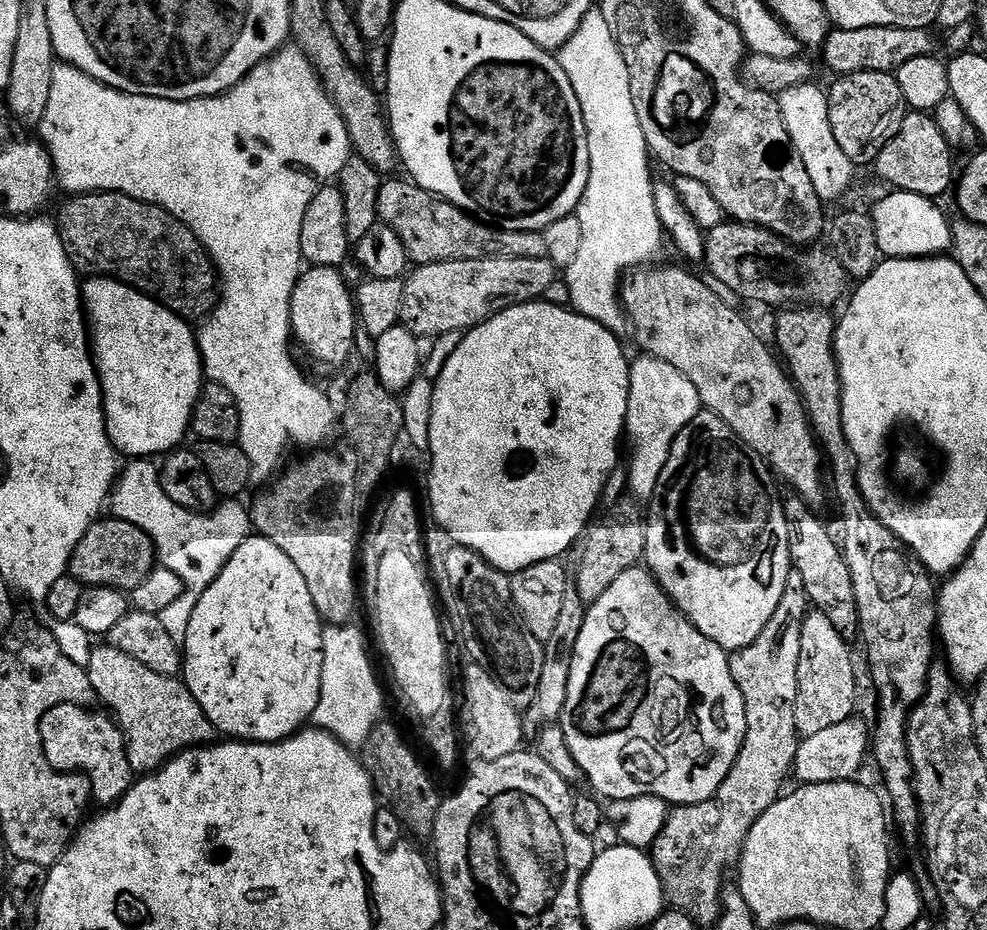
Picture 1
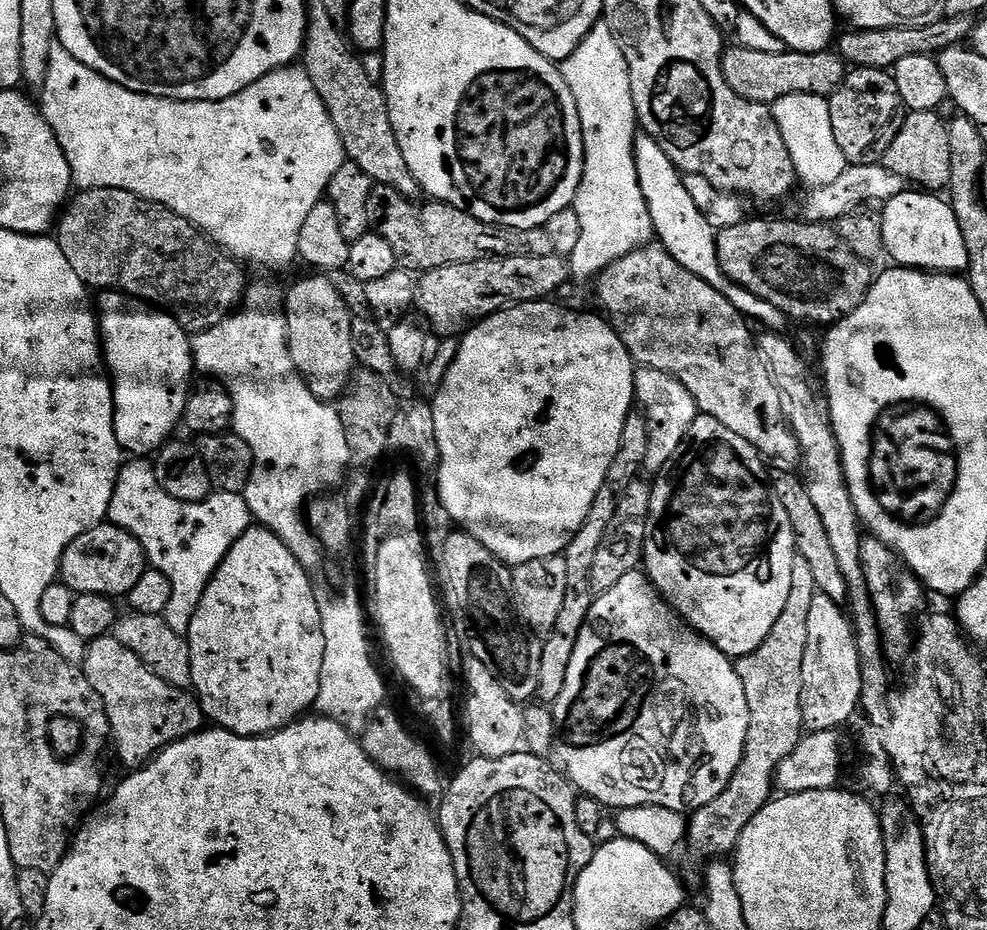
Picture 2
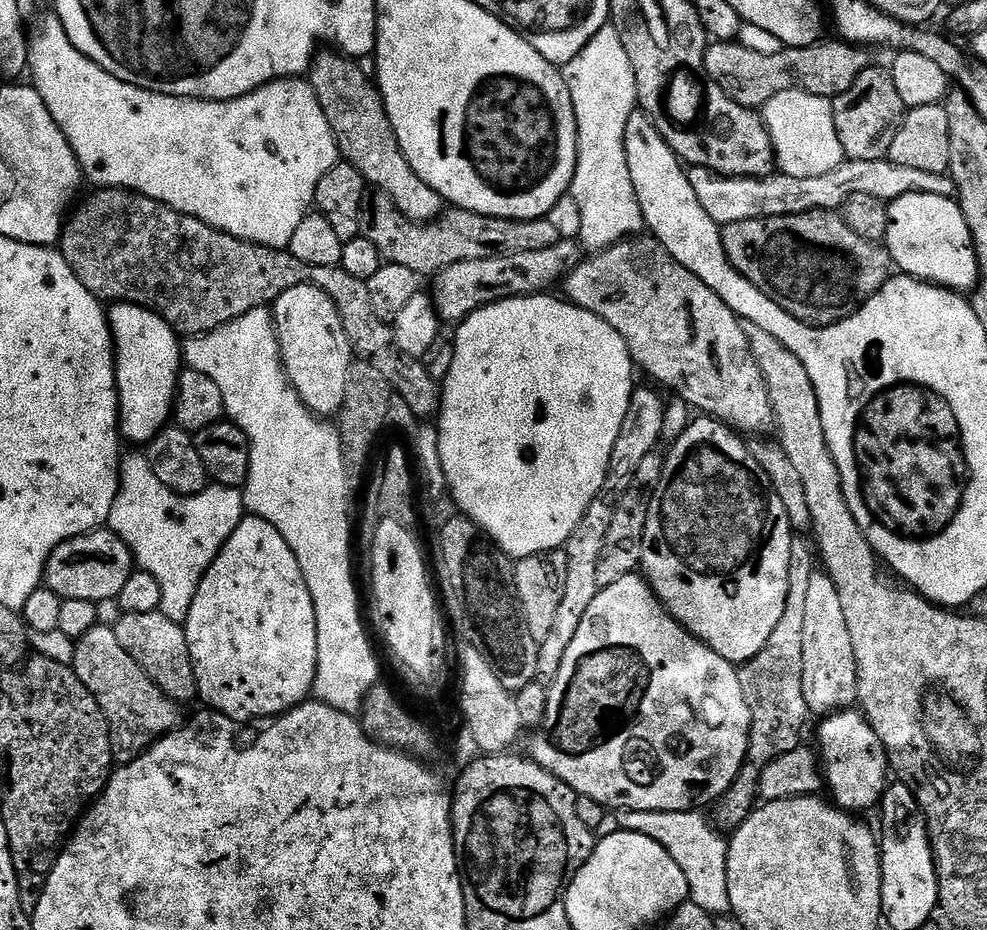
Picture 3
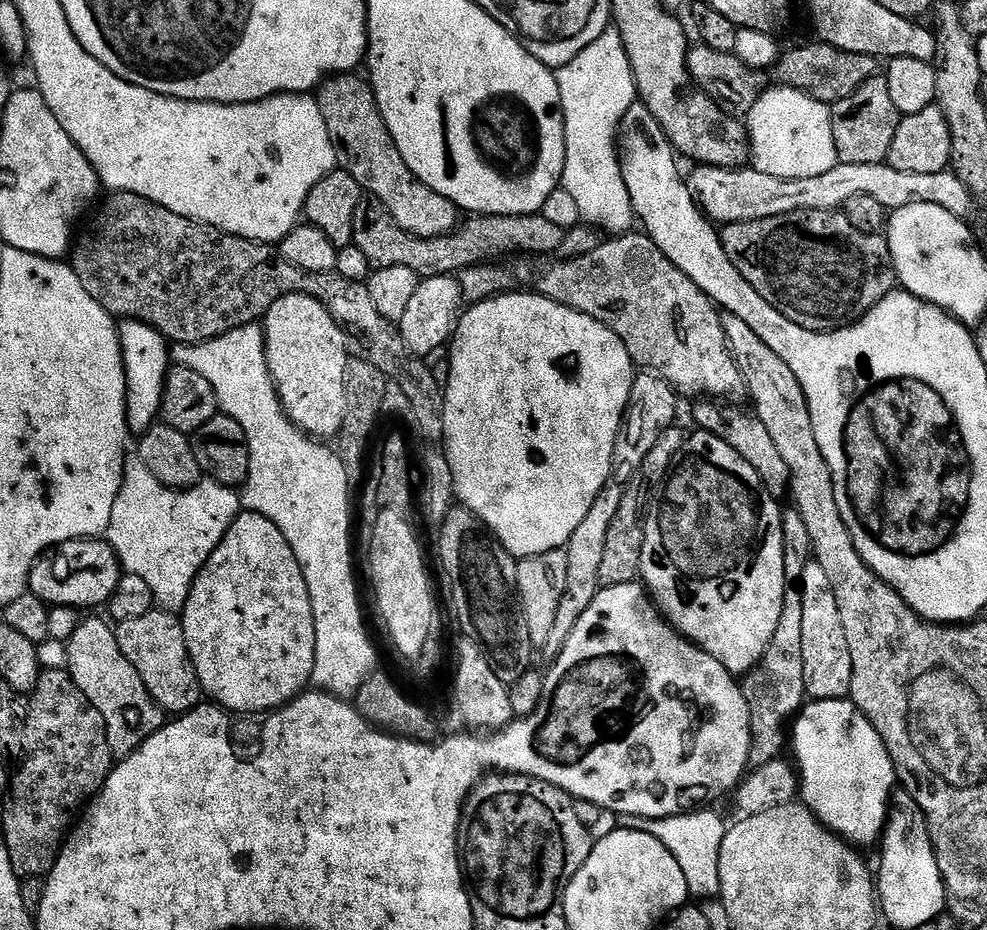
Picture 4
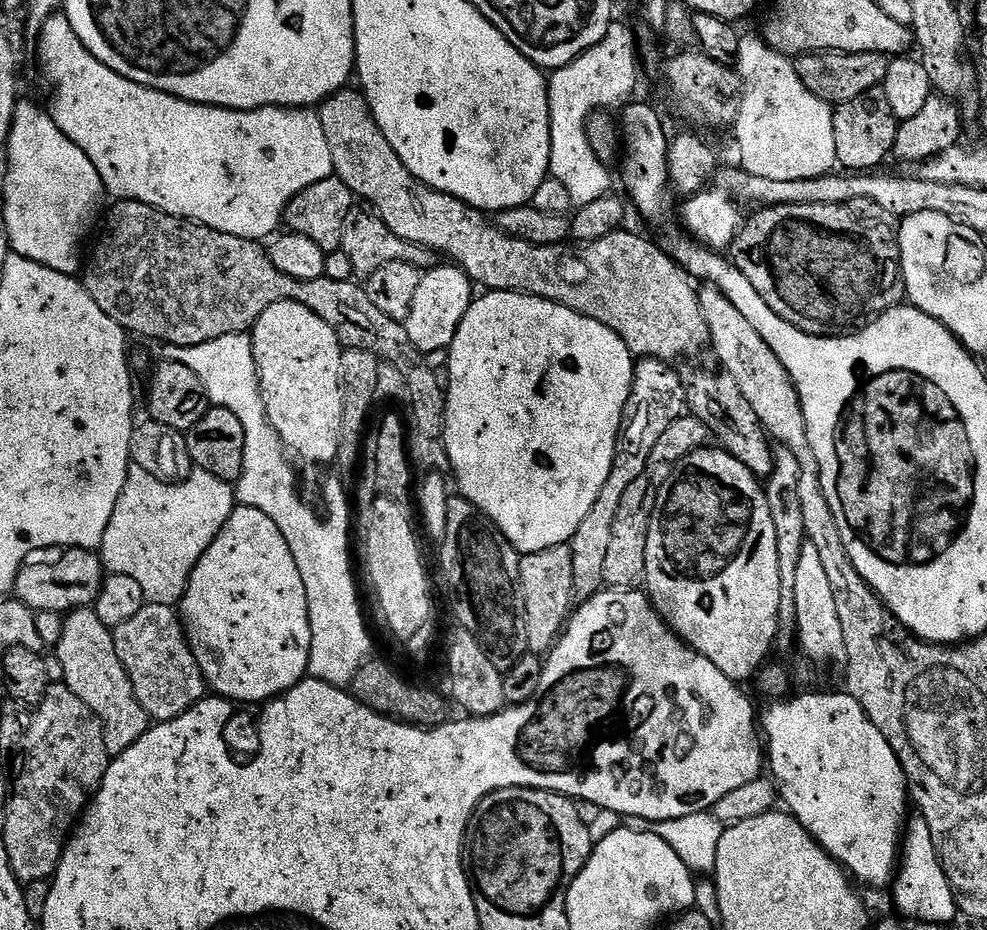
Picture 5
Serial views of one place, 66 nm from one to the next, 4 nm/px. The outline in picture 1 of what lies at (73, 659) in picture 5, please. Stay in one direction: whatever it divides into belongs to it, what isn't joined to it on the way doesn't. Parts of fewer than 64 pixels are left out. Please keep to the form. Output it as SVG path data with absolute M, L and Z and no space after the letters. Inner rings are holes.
M93 647L87 666L88 677L97 701L110 710L124 732L133 773L156 772L179 752L185 752L187 748L203 748L217 739L217 730L210 718L206 718L206 710L198 706L183 679L158 674L150 670L150 666L142 666L138 658L122 654L122 650L103 647Z

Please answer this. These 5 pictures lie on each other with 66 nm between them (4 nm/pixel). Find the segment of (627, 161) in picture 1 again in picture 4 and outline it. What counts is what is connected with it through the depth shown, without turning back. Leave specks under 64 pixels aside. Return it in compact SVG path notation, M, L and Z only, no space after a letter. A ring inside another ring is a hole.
M614 26L606 29L594 42L590 42L590 46L586 46L586 50L582 50L570 63L563 64L559 68L556 72L556 81L560 91L560 107L564 110L566 130L563 191L571 194L574 202L578 202L578 210L585 225L595 226L612 236L623 235L633 229L631 226L632 220L634 224L634 213L632 199L626 190L626 182L622 178L620 169L618 133L626 110L630 110L630 106L637 103L638 93L630 58L624 49L620 31Z

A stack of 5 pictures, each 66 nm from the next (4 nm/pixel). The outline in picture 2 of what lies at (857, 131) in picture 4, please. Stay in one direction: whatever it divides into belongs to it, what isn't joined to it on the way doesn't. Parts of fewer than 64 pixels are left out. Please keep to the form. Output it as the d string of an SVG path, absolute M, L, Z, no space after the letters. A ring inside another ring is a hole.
M856 68L845 75L840 89L828 100L834 138L849 165L874 164L883 157L902 123L896 77L882 68Z

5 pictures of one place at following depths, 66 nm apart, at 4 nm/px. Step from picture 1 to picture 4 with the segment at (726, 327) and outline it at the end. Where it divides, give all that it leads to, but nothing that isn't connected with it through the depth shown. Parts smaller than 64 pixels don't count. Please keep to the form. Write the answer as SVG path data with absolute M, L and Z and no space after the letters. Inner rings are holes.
M646 234L634 235L613 235L601 242L598 250L590 250L590 254L582 254L573 260L556 258L560 260L541 263L544 265L536 272L535 291L614 330L614 334L622 338L622 346L626 346L633 365L640 370L655 372L672 385L681 397L739 401L739 396L745 395L746 385L744 375L740 373L740 367L736 365L728 346L721 309L713 304L706 293L698 290L698 286L694 286L694 282L690 282L690 278L686 278L686 274L682 274L682 270L678 270L678 266L674 266L666 254L662 254L662 250L658 250L652 239Z

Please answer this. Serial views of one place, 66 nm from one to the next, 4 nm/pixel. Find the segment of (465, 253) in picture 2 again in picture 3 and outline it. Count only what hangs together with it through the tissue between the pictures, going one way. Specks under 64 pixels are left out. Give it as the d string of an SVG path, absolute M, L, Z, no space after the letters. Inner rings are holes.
M375 190L365 191L364 194L360 236L375 246L381 261L406 266L406 270L414 270L421 278L435 277L436 273L458 262L550 250L550 246L559 244L562 239L547 218L507 220L465 212L463 208L445 211L444 215L428 224L415 224L396 209L390 194Z

